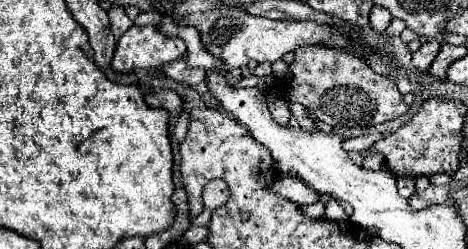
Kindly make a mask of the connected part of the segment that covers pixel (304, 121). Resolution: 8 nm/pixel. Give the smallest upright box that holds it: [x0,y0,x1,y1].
[289,101,315,129]

